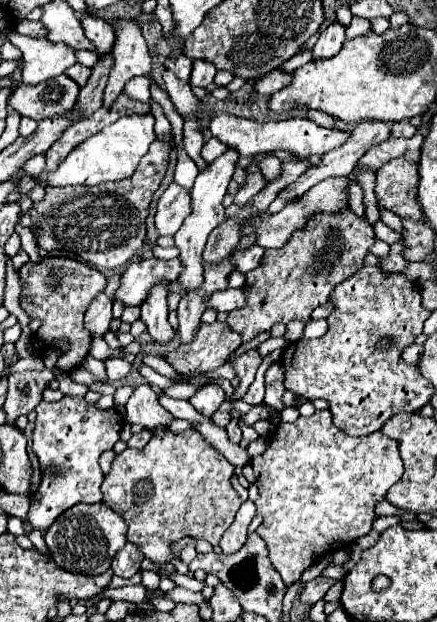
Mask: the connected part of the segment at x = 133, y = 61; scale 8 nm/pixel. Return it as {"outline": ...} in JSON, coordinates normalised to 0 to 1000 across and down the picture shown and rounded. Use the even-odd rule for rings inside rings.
{"outline":[[[263,29],[249,32],[263,45],[263,74],[259,74],[259,116],[249,116],[249,132],[240,141],[236,170],[259,167],[277,151],[291,129],[309,122],[332,122],[346,116],[346,90],[336,84],[336,68],[327,61],[323,42],[304,29]]]}

